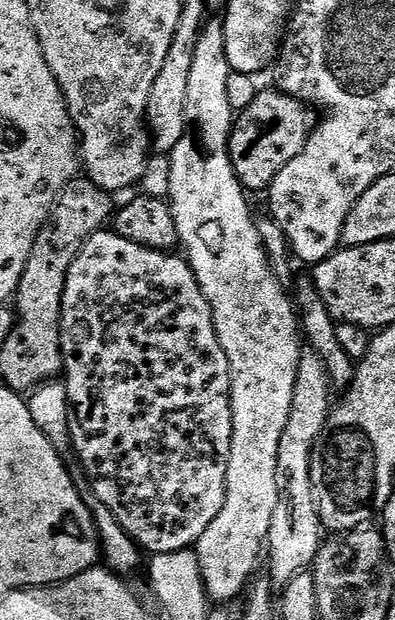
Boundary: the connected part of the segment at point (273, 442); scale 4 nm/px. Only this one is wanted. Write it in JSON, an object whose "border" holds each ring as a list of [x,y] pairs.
{"border":[[[211,19],[203,22],[200,30],[200,38],[194,47],[194,64],[190,66],[190,80],[186,87],[186,111],[184,112],[184,134],[178,143],[173,147],[168,161],[168,194],[167,200],[172,206],[174,223],[176,224],[176,235],[179,244],[184,245],[183,252],[186,260],[191,265],[197,283],[200,284],[202,295],[212,308],[212,318],[216,324],[218,343],[222,343],[222,351],[226,351],[228,366],[232,372],[232,442],[230,443],[230,463],[226,467],[226,499],[222,511],[218,511],[218,519],[206,527],[206,531],[196,542],[194,548],[200,560],[200,574],[204,576],[205,590],[213,602],[232,603],[236,596],[245,592],[246,586],[253,580],[252,572],[256,569],[256,560],[261,560],[262,550],[265,548],[270,531],[270,519],[274,519],[274,507],[278,507],[278,479],[276,478],[278,463],[278,443],[282,439],[282,431],[286,429],[286,419],[290,415],[290,407],[294,397],[294,383],[298,375],[298,363],[302,352],[302,337],[298,332],[298,317],[294,312],[294,301],[291,296],[284,294],[281,278],[277,277],[268,259],[268,252],[264,250],[264,244],[260,238],[260,231],[256,219],[252,219],[252,209],[248,206],[246,190],[236,178],[236,172],[232,166],[232,156],[228,154],[228,144],[232,138],[232,126],[234,124],[234,111],[230,107],[230,99],[226,95],[226,83],[232,74],[232,68],[226,59],[226,35],[224,34],[223,20]]]}

